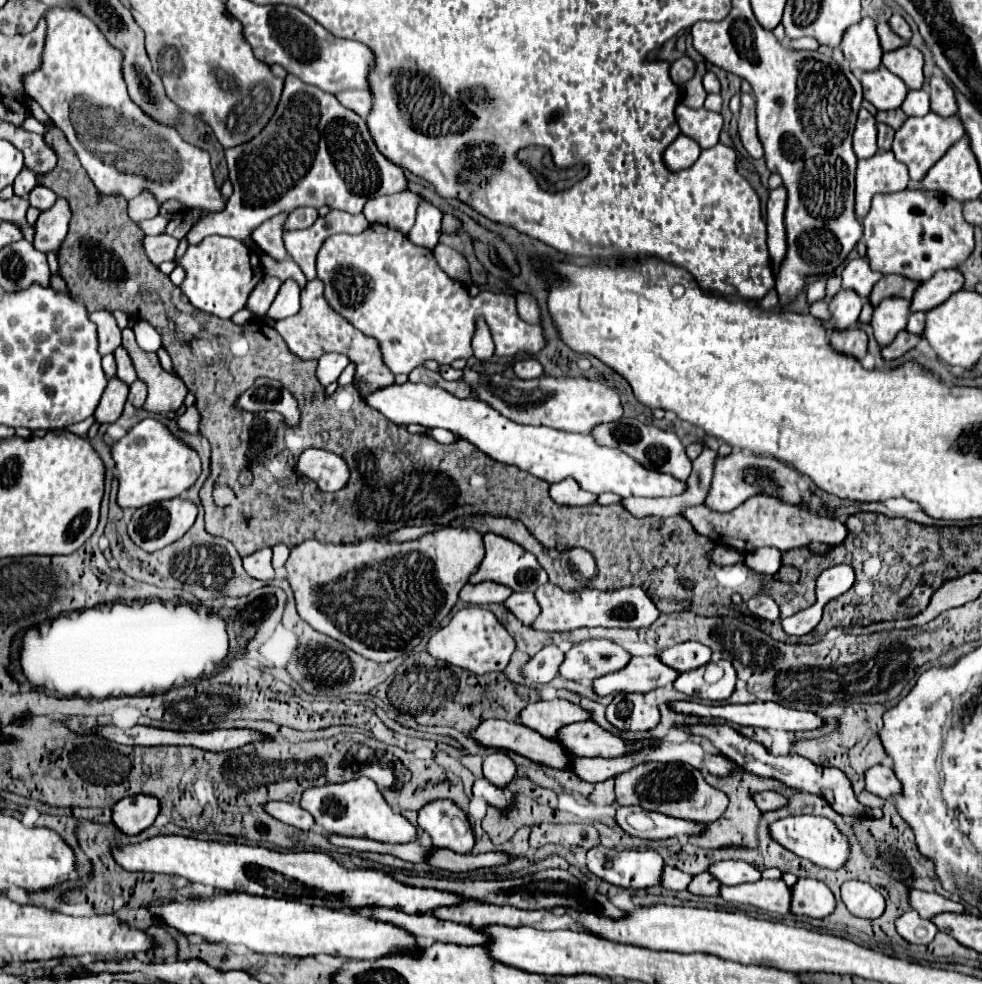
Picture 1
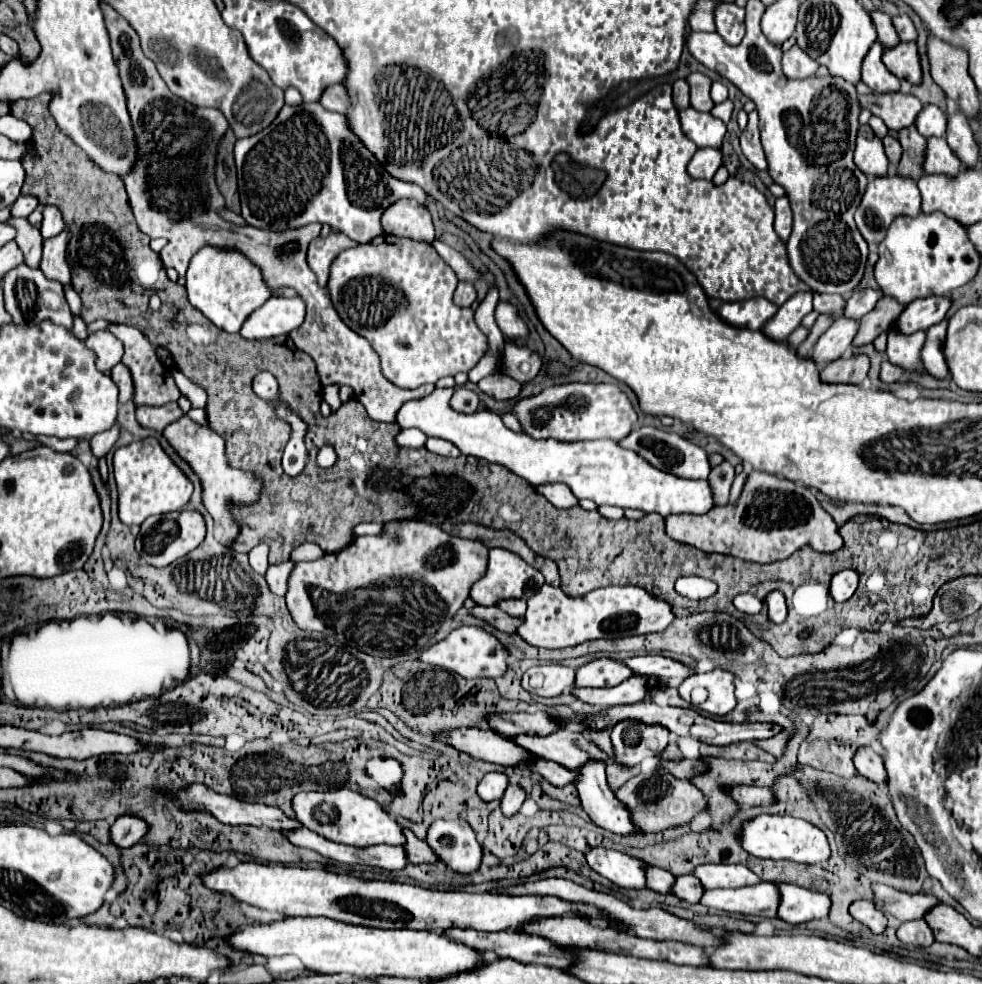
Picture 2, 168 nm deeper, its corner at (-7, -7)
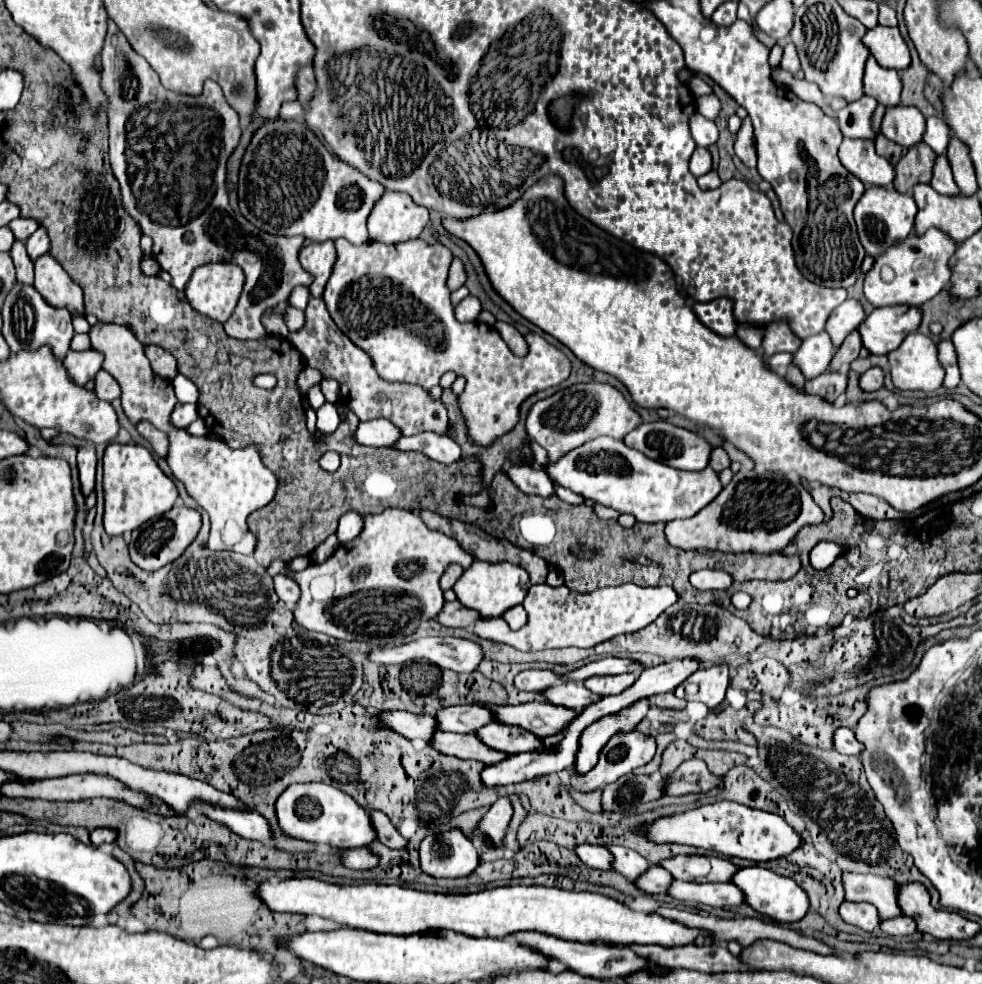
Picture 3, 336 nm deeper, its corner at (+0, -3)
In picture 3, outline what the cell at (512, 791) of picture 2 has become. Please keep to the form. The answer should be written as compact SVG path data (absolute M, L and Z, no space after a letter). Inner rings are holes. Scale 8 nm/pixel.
M502 797L478 821L478 827L476 827L474 835L482 835L490 845L498 847L504 841L504 835L506 835L510 819L512 819L512 805L510 805L508 797Z

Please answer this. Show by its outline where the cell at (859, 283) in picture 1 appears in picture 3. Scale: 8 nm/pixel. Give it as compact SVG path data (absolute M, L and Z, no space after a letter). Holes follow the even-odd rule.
M846 299L830 313L824 329L830 335L834 349L840 349L842 341L864 321L864 317L864 309L856 299Z

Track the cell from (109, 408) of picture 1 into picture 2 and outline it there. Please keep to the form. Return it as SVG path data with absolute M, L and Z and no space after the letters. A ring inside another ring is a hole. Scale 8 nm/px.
M115 423L111 429L101 431L97 435L91 437L91 451L95 457L103 457L107 455L107 451L115 445L115 441L119 439L119 423Z

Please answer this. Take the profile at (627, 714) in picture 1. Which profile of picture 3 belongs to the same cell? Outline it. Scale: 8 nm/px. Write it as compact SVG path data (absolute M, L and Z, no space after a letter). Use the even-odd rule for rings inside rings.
M632 731L632 733L626 733L626 735L620 735L620 737L612 737L612 741L608 741L608 745L604 745L604 749L600 751L600 757L598 757L598 763L584 775L580 775L574 767L570 769L570 787L576 789L576 791L582 791L582 793L588 793L588 791L596 791L608 783L614 783L618 781L622 775L628 775L632 773L636 767L642 767L646 765L656 753L656 743L652 737L646 737L638 731Z

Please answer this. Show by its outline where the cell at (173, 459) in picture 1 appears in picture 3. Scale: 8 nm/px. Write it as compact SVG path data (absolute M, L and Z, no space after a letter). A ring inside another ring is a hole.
M110 443L104 451L104 529L108 535L124 535L148 519L172 509L178 489L162 473L150 451L142 445Z

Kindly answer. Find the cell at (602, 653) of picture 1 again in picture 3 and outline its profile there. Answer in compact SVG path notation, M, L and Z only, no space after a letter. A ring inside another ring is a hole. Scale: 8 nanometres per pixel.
M624 673L624 675L612 675L612 677L590 677L584 681L584 687L590 689L596 695L618 695L624 689L632 687L632 683L638 679L640 673Z

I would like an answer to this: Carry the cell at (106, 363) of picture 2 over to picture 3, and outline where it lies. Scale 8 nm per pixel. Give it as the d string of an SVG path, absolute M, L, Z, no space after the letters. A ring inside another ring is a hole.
M94 349L70 351L64 357L64 369L68 371L68 377L76 385L82 385L82 387L88 385L96 377L100 367L102 367L102 357Z

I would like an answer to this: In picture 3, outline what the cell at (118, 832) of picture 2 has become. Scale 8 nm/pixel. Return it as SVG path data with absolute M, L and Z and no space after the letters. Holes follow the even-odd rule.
M94 829L92 833L90 833L90 841L92 841L92 845L102 845L102 843L112 843L116 839L116 833L112 833L110 829Z

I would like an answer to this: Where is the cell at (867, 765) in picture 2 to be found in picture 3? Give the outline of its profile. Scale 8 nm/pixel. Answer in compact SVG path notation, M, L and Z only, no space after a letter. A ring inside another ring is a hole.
M838 727L834 731L832 741L834 741L834 749L844 755L860 755L860 749L864 747L864 745L860 745L860 741L856 741L854 731L848 727Z

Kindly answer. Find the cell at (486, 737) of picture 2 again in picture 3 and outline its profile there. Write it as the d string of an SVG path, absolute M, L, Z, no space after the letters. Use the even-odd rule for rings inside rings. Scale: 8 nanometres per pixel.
M386 711L380 713L380 727L386 727L390 731L396 731L398 735L404 735L406 739L422 739L428 743L428 737L436 731L436 723L430 715L416 715L408 711Z

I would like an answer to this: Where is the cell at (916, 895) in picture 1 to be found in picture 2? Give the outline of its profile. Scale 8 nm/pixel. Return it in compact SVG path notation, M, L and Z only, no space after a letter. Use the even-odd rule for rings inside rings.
M881 883L873 885L873 893L875 893L877 909L899 921L923 919L925 913L929 913L935 905L941 903L935 895L911 895Z

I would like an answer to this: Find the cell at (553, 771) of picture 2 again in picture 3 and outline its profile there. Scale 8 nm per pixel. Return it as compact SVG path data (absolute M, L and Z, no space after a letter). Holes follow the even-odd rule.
M436 731L428 743L432 749L444 755L454 755L460 759L478 759L486 765L492 765L496 761L502 761L506 755L496 753L494 749L484 749L480 741L476 741L476 735L460 735L460 733L444 733Z

